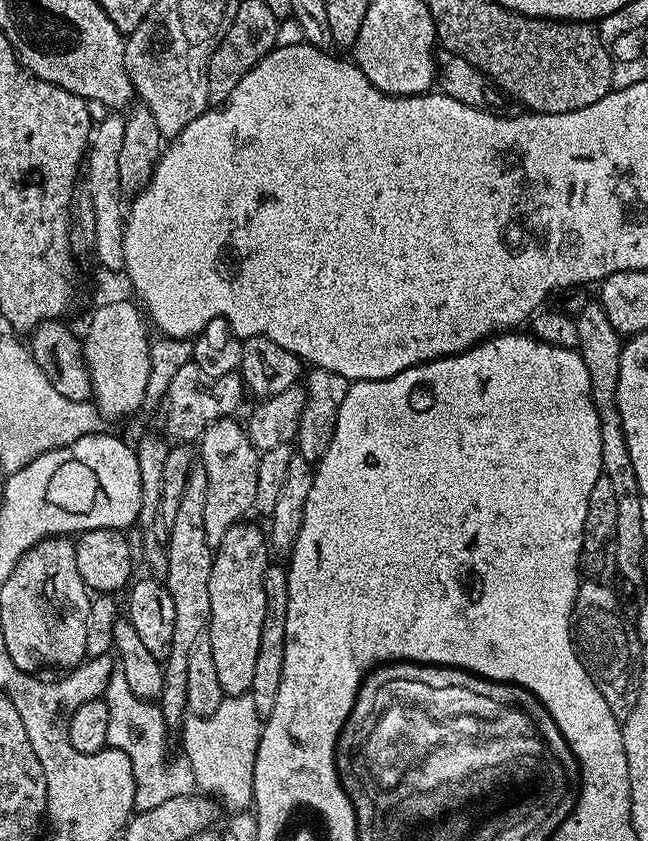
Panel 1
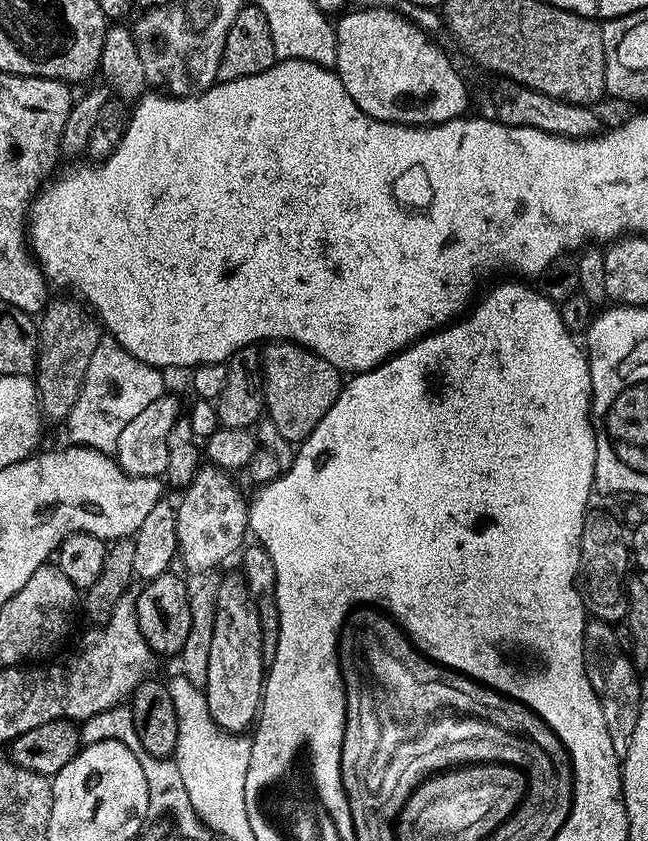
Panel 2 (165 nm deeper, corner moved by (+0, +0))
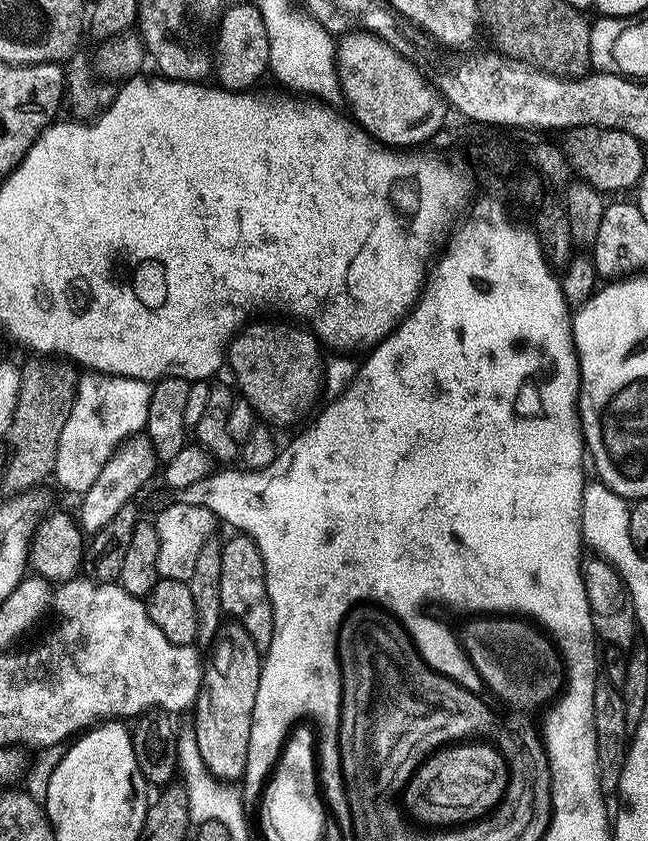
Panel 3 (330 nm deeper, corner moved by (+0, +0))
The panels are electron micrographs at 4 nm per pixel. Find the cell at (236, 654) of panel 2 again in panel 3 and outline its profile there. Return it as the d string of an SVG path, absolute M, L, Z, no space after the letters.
M242 626L229 632L221 631L212 650L212 657L206 660L204 682L194 705L194 735L208 772L220 782L240 782L246 770L246 750L250 746L250 726L254 698L258 698L262 654L254 642L250 642L250 634L246 634Z

